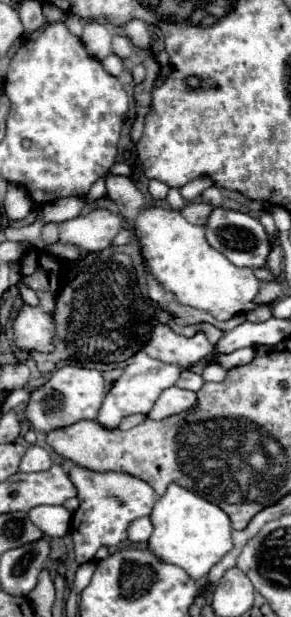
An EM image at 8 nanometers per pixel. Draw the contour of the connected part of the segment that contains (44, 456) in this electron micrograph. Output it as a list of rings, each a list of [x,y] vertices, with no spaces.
[[[29,446],[21,464],[19,464],[19,470],[21,472],[43,472],[47,468],[51,468],[51,456],[47,454],[47,450],[43,450],[41,446]]]

